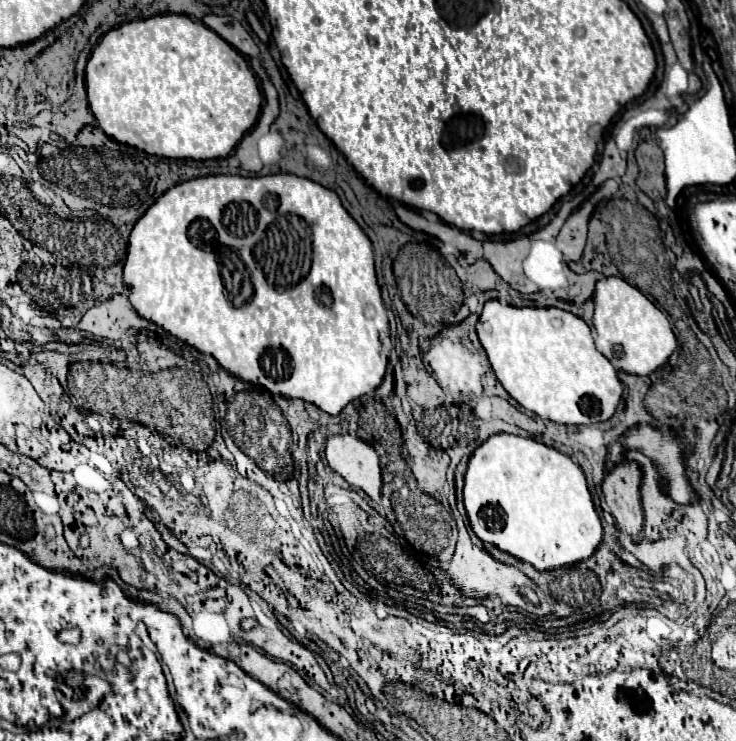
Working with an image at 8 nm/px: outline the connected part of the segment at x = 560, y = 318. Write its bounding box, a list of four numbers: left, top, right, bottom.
[475,300,623,424]

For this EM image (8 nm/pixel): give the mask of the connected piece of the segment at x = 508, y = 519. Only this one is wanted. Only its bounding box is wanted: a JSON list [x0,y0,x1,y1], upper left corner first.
[463,434,603,570]

